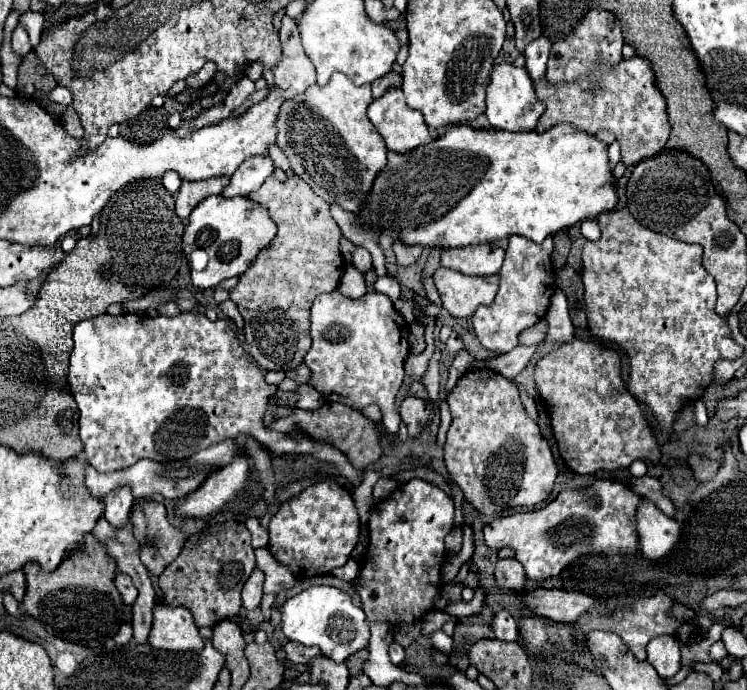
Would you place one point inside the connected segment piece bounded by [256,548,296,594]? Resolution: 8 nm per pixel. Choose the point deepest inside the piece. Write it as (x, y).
(278, 579)

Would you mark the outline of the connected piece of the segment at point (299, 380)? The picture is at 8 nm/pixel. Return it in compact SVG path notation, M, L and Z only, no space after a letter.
M302 364L302 366L298 366L296 370L286 372L286 378L292 378L296 384L306 384L308 378L310 378L310 370L308 370L306 364Z

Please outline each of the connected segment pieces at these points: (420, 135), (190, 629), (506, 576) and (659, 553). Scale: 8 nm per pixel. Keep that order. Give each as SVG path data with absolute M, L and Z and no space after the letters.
M392 86L384 96L368 106L368 118L384 138L388 150L410 152L432 140L424 116L404 102L400 86Z
M164 604L154 608L154 626L148 642L158 650L170 652L198 652L204 648L204 640L194 626L192 614L186 608L168 608Z
M504 558L496 562L496 572L494 578L498 582L498 586L520 594L526 586L526 572L522 568L522 564L516 558Z
M644 502L638 506L638 536L642 554L650 562L660 562L664 556L670 556L680 540L682 540L682 526L680 522L662 514L654 502Z

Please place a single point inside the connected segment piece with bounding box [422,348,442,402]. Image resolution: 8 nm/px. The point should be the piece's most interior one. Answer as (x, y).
(431, 380)

